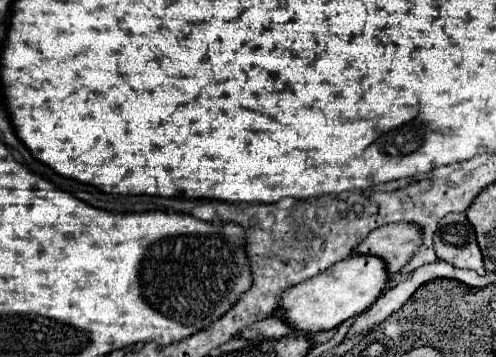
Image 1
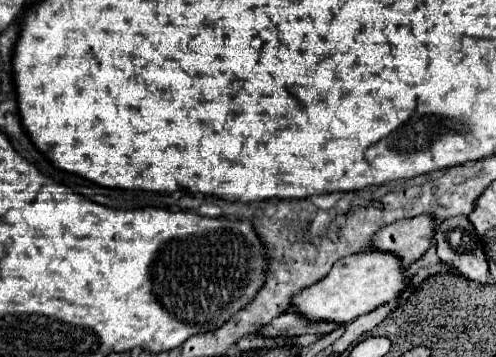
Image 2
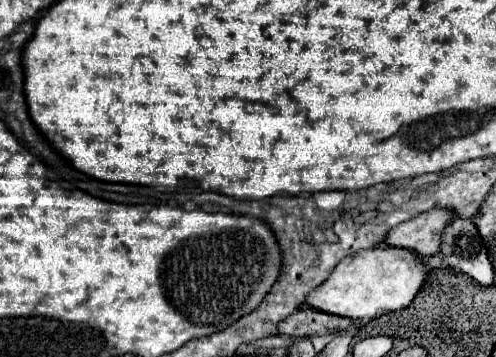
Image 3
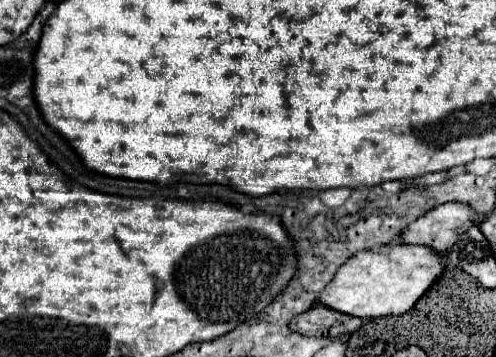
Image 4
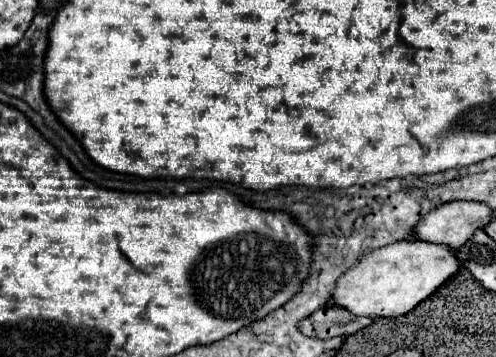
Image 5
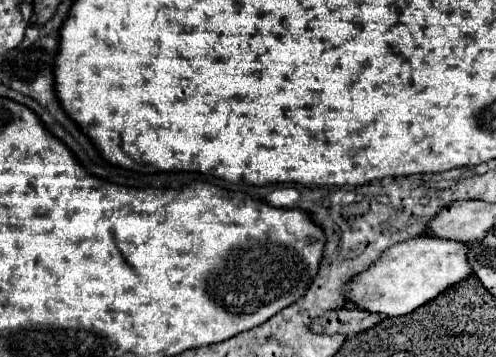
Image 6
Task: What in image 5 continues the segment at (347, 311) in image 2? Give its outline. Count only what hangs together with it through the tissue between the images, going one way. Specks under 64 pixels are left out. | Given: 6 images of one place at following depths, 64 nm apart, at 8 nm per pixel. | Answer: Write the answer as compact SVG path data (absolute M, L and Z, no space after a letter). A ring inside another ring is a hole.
M420 240L394 242L376 248L362 256L362 260L348 268L332 290L332 302L356 316L402 316L410 312L420 300L426 300L448 276L460 268L454 250L440 244L428 244Z

